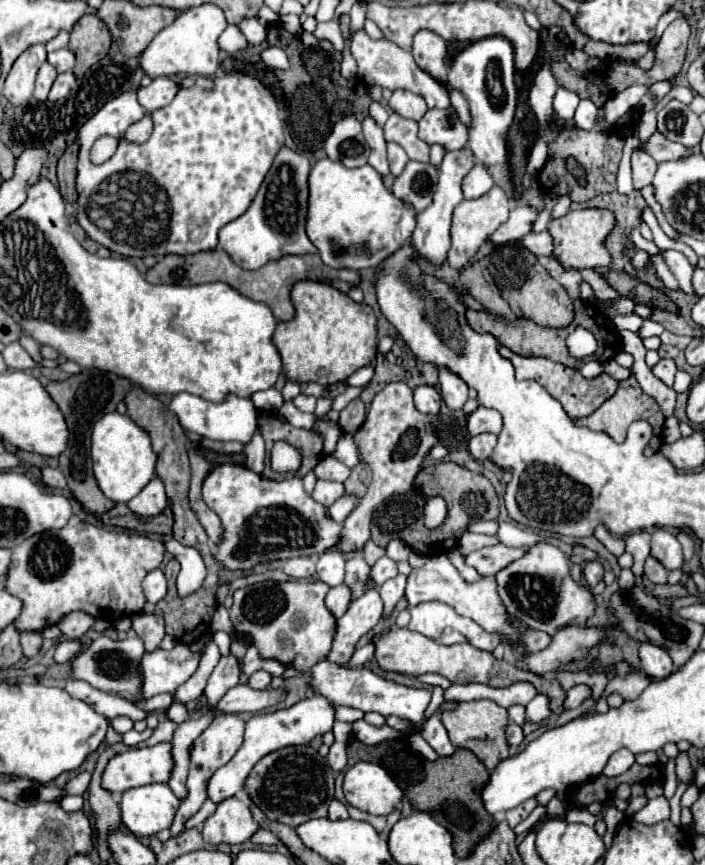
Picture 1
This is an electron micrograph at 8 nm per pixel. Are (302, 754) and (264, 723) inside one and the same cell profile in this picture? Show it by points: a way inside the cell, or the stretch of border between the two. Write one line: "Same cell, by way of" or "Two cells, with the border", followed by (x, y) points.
Two cells, with the border (248, 799), (245, 787), (247, 777), (253, 770), (253, 767), (263, 757), (283, 747), (309, 744)

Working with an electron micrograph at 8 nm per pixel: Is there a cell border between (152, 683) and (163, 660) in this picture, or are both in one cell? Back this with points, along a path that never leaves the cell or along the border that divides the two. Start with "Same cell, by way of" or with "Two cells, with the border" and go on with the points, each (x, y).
Same cell, by way of (148, 667)

